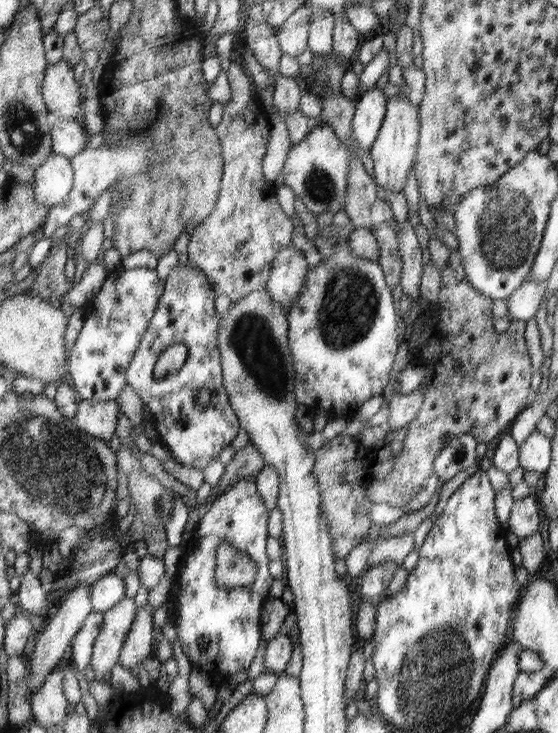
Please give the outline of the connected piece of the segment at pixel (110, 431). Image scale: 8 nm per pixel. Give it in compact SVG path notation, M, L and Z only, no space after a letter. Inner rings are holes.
M81 399L74 421L83 431L93 435L94 438L102 439L107 444L114 433L116 434L119 413L116 401Z

